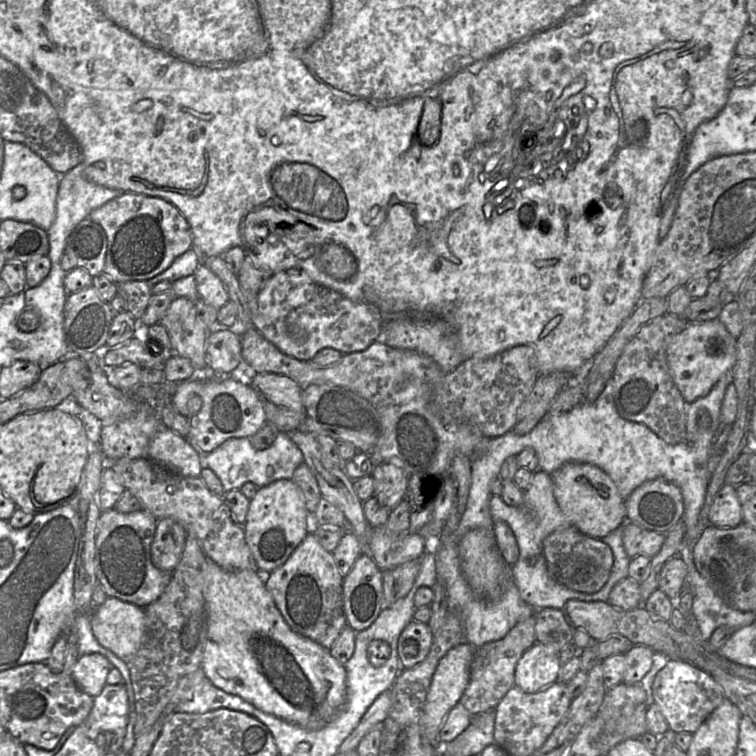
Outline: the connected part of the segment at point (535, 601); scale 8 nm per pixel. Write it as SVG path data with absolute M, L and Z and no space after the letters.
M537 469L532 472L531 483L523 490L524 501L521 506L512 507L503 502L500 496L492 495L489 501L490 515L495 521L505 522L512 530L519 550L518 560L511 566L512 578L519 590L521 598L534 609L563 609L569 600L585 602L607 602L612 588L622 579L628 577L630 558L623 546L623 530L628 522L626 517L621 525L607 536L599 540L607 544L613 554L613 566L604 586L592 594L581 593L567 589L554 583L548 576L546 559L543 554L543 540L558 528L571 526L559 508L553 492L553 481L550 474Z

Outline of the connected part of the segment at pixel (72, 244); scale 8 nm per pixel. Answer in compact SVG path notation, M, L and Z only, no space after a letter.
M90 218L82 220L71 232L65 252L72 252L78 267L95 277L103 272L107 251L104 229Z

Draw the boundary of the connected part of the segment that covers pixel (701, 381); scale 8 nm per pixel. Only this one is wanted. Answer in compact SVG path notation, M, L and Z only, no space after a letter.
M718 318L689 323L682 332L671 337L666 351L669 372L687 403L707 395L720 377L732 369L736 361L736 343L737 338L734 338L729 333L725 325Z

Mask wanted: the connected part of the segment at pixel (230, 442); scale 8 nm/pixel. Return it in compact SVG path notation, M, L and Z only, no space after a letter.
M277 432L272 445L265 450L255 449L252 446L250 438L241 437L229 438L212 452L202 455L204 455L204 465L218 476L225 493L231 490L239 490L246 482L252 482L260 488L280 479L292 480L295 469L304 462L304 457L301 450L285 432Z

